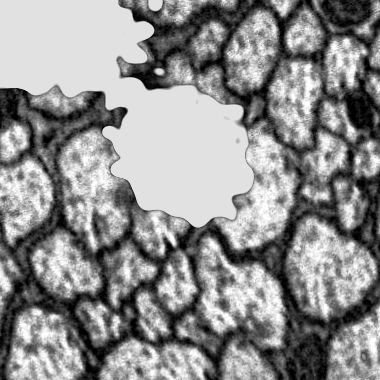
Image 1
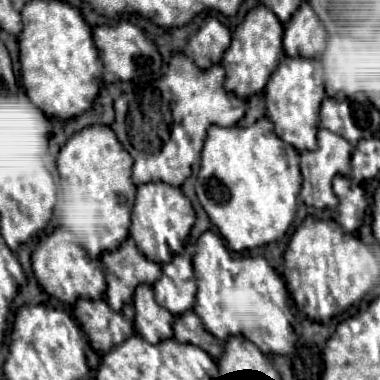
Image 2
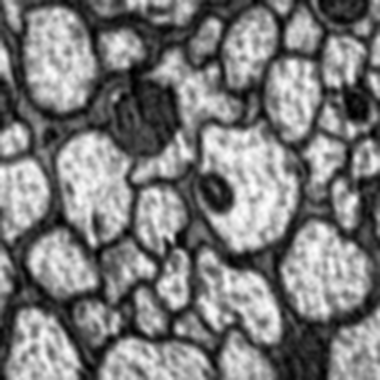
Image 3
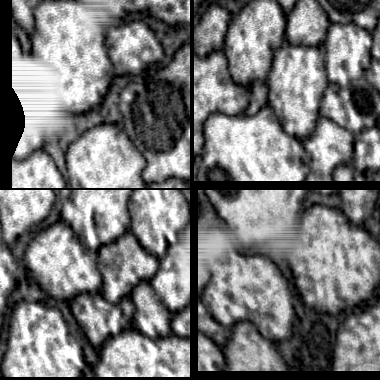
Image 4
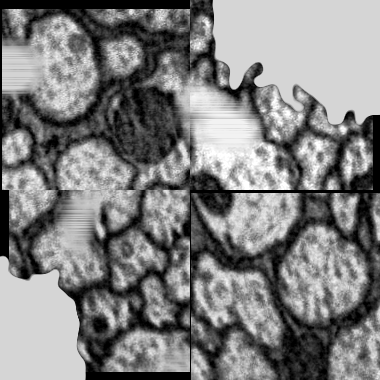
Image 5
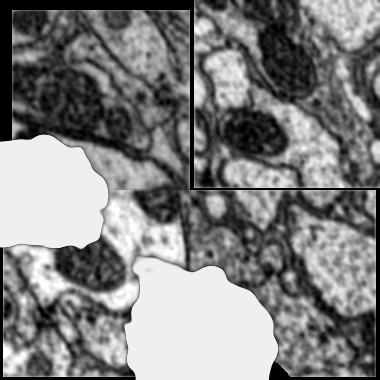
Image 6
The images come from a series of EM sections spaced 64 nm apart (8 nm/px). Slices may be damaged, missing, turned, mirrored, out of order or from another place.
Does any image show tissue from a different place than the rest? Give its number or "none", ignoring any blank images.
6

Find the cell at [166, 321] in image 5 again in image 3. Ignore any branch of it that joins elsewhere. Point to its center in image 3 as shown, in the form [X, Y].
[151, 320]

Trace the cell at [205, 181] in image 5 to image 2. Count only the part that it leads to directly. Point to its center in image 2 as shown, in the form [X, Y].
[250, 182]

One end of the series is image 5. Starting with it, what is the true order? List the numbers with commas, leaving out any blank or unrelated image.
5, 3, 4, 1, 2

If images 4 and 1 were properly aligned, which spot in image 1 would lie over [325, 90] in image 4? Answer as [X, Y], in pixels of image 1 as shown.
[321, 100]

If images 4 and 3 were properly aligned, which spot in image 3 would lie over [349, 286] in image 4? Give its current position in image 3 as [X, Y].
[341, 296]

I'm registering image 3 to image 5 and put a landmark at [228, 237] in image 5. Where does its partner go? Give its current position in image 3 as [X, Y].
[228, 235]

